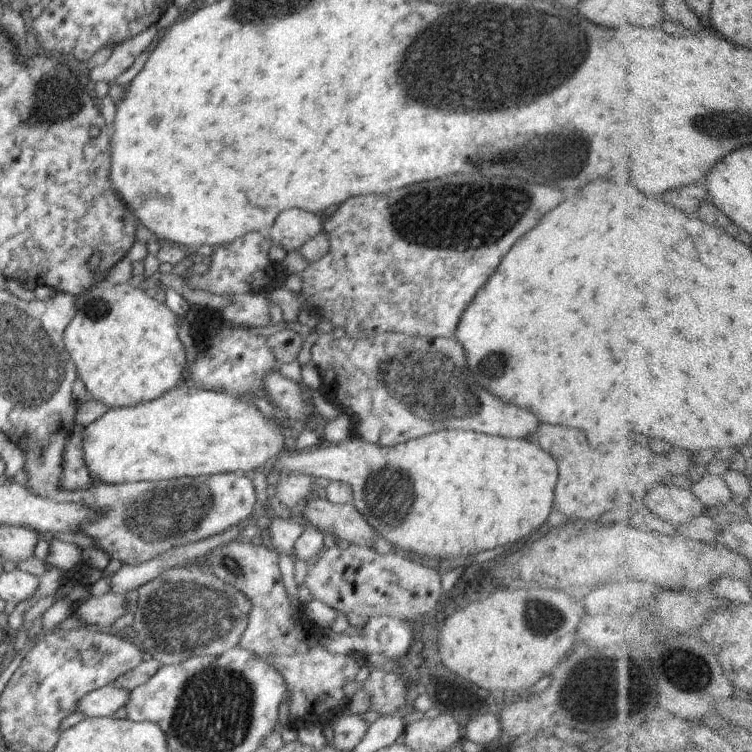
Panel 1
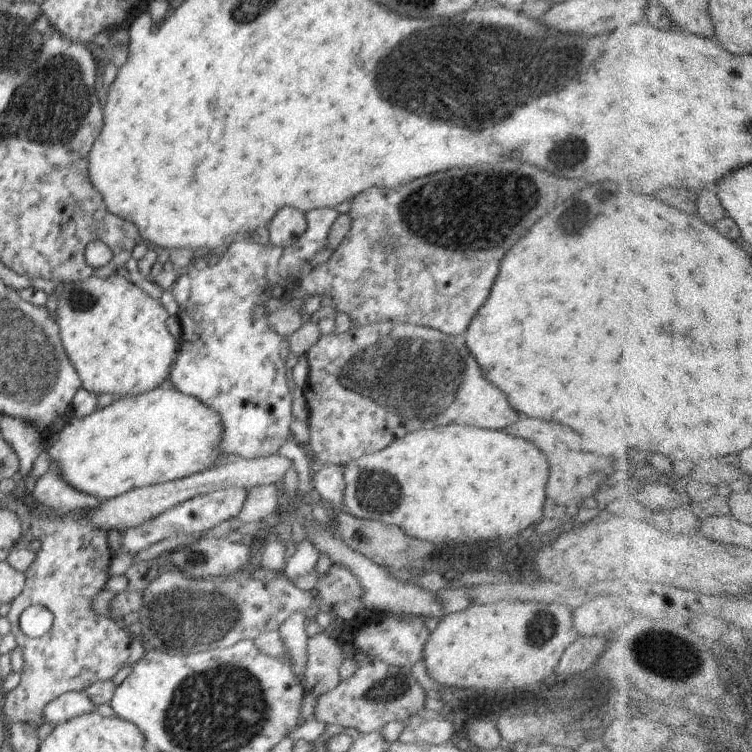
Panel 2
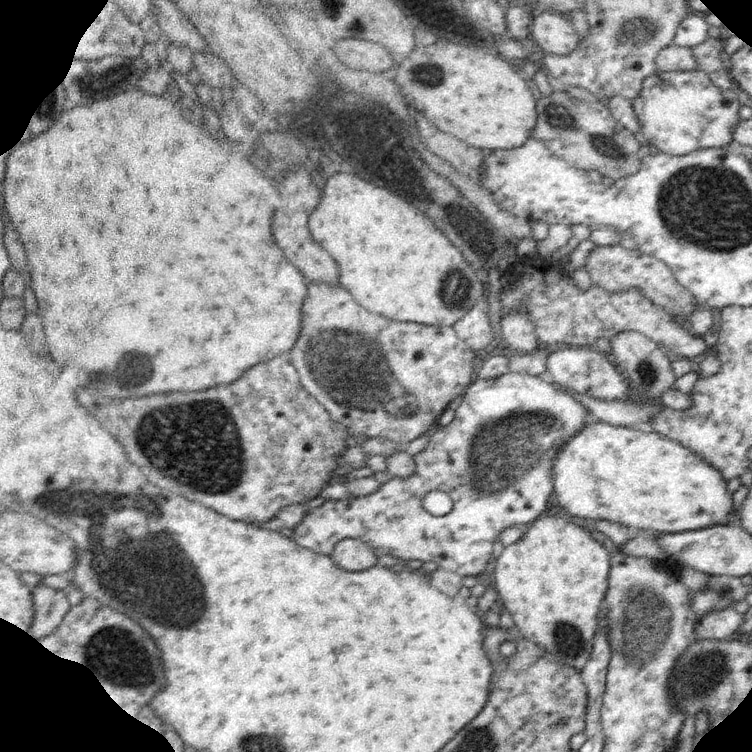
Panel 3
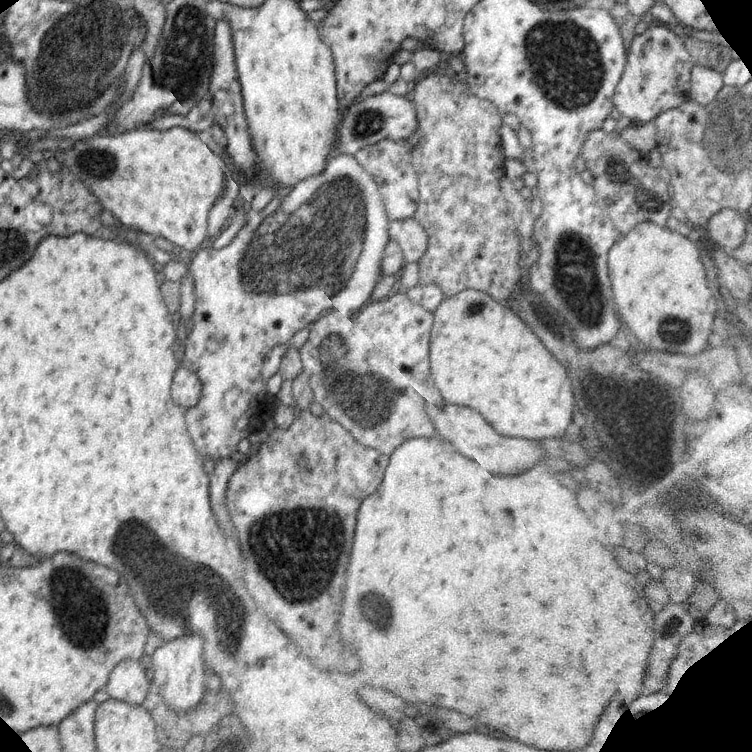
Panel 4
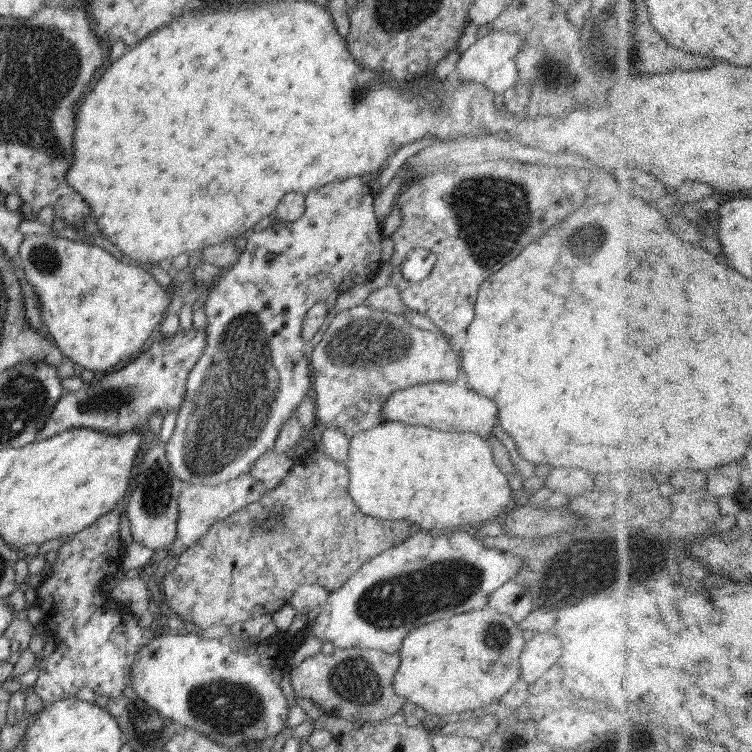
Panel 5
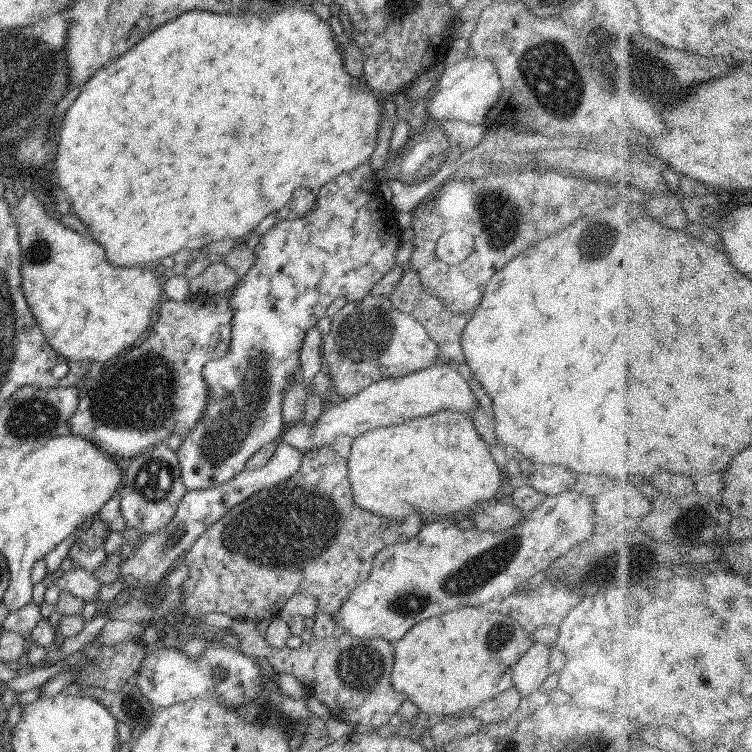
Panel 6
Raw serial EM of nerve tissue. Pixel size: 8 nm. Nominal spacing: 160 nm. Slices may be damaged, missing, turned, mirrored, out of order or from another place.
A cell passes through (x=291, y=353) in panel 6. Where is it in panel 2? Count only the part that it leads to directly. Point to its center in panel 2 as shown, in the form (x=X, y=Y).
(x=228, y=357)

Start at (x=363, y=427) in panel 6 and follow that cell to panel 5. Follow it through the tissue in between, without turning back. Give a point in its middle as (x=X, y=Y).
(x=452, y=407)

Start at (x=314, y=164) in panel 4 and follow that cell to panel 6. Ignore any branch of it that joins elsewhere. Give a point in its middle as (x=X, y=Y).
(x=24, y=500)

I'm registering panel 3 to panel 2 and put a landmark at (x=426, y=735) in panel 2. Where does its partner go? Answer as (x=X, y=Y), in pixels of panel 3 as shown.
(x=559, y=63)

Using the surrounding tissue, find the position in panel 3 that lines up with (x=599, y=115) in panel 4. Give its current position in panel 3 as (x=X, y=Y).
(x=654, y=170)

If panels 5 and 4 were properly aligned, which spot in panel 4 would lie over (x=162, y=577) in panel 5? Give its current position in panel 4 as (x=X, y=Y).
(x=420, y=93)

